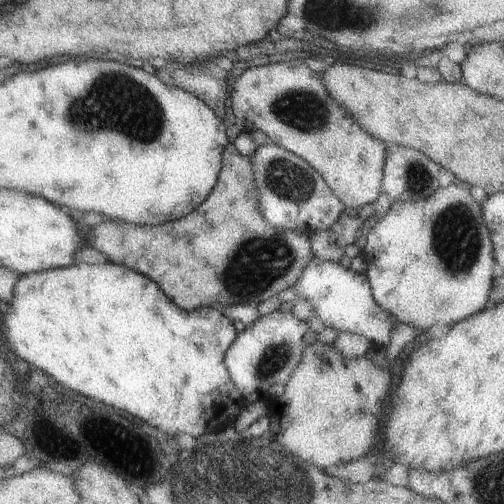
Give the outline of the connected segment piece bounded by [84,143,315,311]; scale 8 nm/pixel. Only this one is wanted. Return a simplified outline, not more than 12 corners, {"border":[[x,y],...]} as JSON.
{"border":[[227,143],[217,182],[161,226],[84,238],[190,311],[257,305],[315,258],[257,210]]}

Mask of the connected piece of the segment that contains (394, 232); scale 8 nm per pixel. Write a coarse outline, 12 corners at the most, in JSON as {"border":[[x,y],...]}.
{"border":[[453,182],[390,203],[373,300],[425,333],[486,306],[493,244]]}

